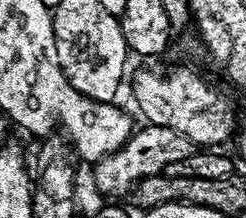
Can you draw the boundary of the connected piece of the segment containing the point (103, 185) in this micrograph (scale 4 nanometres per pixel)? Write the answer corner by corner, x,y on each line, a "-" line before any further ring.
151,123
142,127
131,133
120,150
106,155
93,165
94,184
102,193
110,196
125,195
135,183
146,177
163,175
173,162
183,161
196,151
196,145
189,138
170,127
156,126

